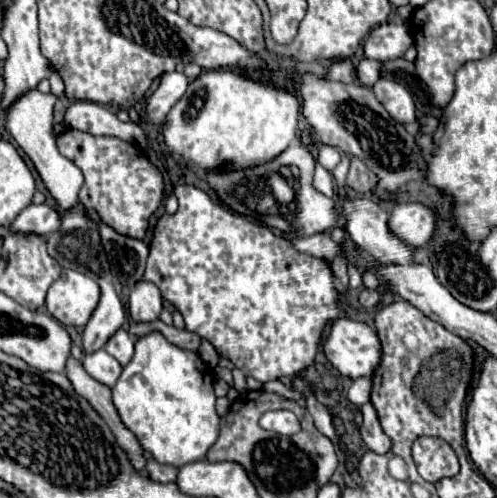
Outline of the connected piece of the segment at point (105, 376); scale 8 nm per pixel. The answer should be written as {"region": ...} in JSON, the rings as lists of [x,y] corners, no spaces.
{"region":[[[104,349],[86,353],[82,365],[90,377],[94,377],[96,381],[100,381],[108,387],[114,387],[114,383],[118,381],[118,375],[122,373],[122,365]]]}

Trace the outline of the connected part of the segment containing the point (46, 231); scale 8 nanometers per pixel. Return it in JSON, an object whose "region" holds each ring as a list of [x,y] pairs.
{"region":[[[46,203],[30,205],[14,219],[12,229],[22,233],[36,233],[36,235],[50,235],[60,227],[60,211]]]}

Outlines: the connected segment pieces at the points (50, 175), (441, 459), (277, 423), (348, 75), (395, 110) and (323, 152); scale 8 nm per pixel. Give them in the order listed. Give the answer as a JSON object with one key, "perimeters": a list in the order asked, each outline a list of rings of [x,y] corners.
{"perimeters":[[[[36,89],[22,93],[4,113],[2,121],[8,133],[14,137],[14,141],[26,151],[26,155],[32,159],[34,167],[38,169],[44,185],[48,187],[50,195],[58,201],[60,211],[68,211],[78,203],[78,191],[82,187],[82,171],[74,163],[70,163],[66,157],[60,155],[56,147],[56,133],[54,133],[54,95],[44,95]]],[[[418,437],[412,445],[412,459],[426,481],[438,481],[440,477],[450,477],[450,475],[458,473],[456,453],[444,439],[438,439],[438,437]]],[[[286,409],[268,411],[266,415],[262,415],[260,425],[268,431],[276,431],[276,433],[284,433],[284,435],[294,435],[300,431],[300,423],[298,423],[296,415]]],[[[350,59],[334,61],[328,67],[324,79],[328,79],[328,81],[340,81],[340,83],[354,83],[356,81],[356,69],[354,69],[354,65],[352,65]]],[[[381,77],[373,86],[373,92],[375,95],[382,99],[382,105],[386,111],[390,113],[390,117],[398,123],[412,123],[416,117],[414,117],[414,101],[412,101],[412,95],[408,93],[406,87],[398,86],[398,81],[393,79],[394,89],[392,87],[384,88],[384,80],[388,78]]],[[[324,145],[318,153],[318,163],[322,167],[326,167],[328,171],[332,171],[338,163],[340,163],[340,151],[336,147],[330,147],[330,145]]]]}

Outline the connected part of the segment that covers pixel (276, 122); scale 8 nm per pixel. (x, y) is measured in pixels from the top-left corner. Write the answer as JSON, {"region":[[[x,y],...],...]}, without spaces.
{"region":[[[230,69],[202,71],[166,115],[164,137],[176,161],[202,169],[216,169],[224,163],[254,167],[254,163],[274,159],[296,139],[298,113],[298,95],[282,85],[276,87],[270,81],[258,81]]]}

